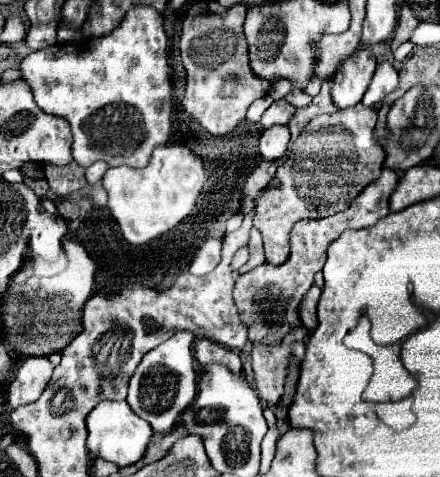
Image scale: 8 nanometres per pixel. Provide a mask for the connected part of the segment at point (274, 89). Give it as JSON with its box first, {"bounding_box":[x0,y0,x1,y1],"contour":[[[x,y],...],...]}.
{"bounding_box":[269,78,297,100],"contour":[[[279,78],[279,80],[273,82],[273,86],[271,86],[271,90],[269,90],[269,96],[271,96],[273,100],[281,100],[285,94],[295,92],[295,90],[297,90],[297,88],[295,88],[295,82],[291,82],[291,80],[287,80],[287,78]]]}

